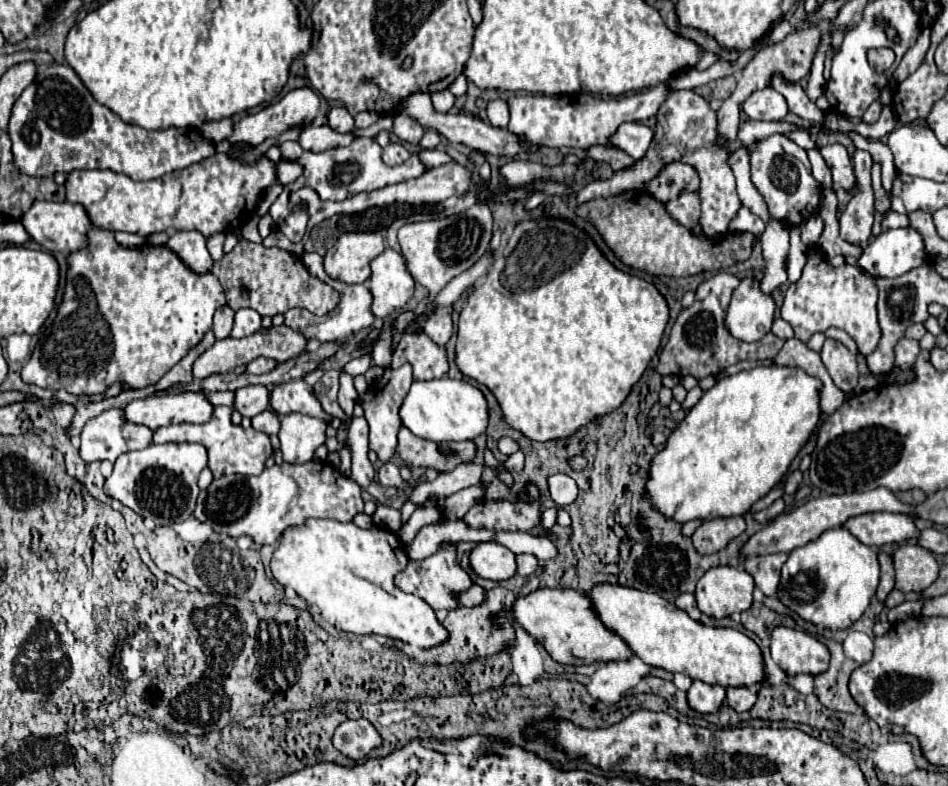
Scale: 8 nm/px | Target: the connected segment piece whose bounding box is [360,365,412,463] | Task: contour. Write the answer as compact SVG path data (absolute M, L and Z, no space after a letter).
M402 365L400 369L384 369L384 375L378 383L374 383L366 395L360 399L360 405L364 409L364 417L370 425L370 449L376 451L378 459L382 463L386 463L394 451L396 451L396 435L400 429L400 417L398 417L398 409L402 405L402 399L406 397L408 389L412 385L412 367L410 365Z

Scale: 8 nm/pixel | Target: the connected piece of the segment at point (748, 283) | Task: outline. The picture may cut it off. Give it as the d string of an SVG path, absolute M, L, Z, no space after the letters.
M746 277L732 293L726 327L740 341L758 341L770 331L774 313L776 299L760 289L756 277Z

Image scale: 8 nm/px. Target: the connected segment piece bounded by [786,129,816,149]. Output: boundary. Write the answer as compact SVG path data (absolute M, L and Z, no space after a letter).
M794 129L794 131L786 133L786 137L792 139L796 145L800 145L802 149L812 149L812 145L816 145L816 143L810 139L810 135L808 135L806 131L802 131L802 129Z

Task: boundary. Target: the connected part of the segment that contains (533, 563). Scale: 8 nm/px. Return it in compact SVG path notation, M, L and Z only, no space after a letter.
M518 555L516 563L518 563L518 571L516 573L522 575L522 577L528 577L538 569L538 559L532 557L532 555Z

